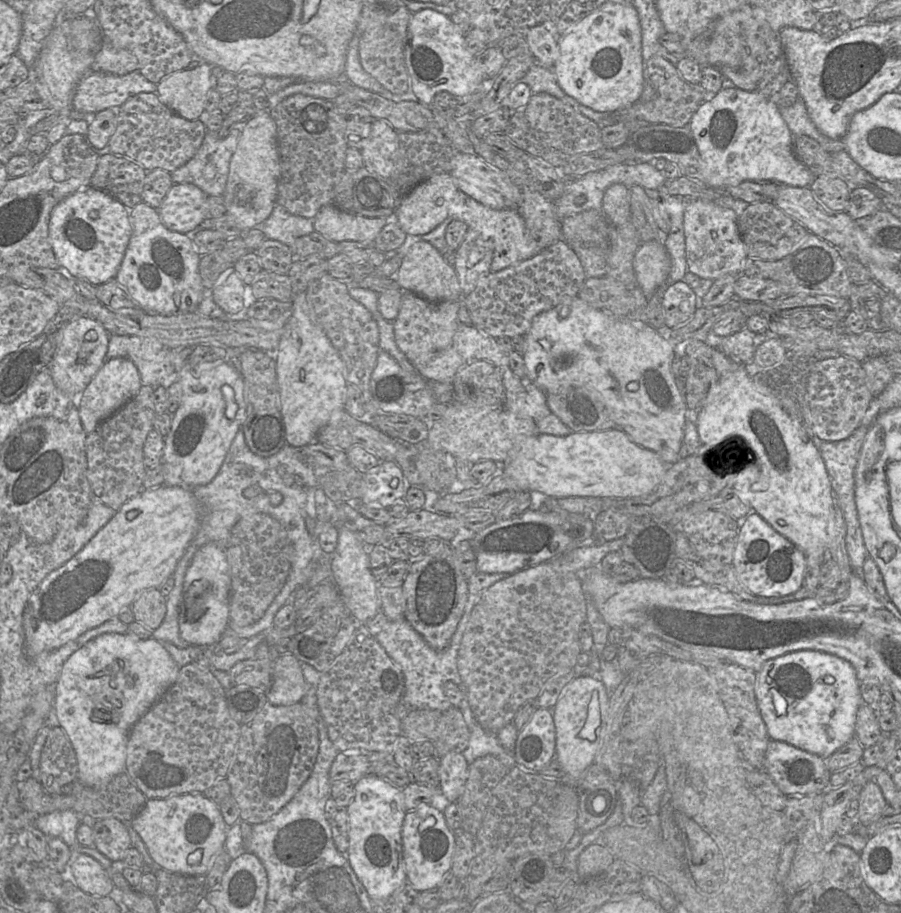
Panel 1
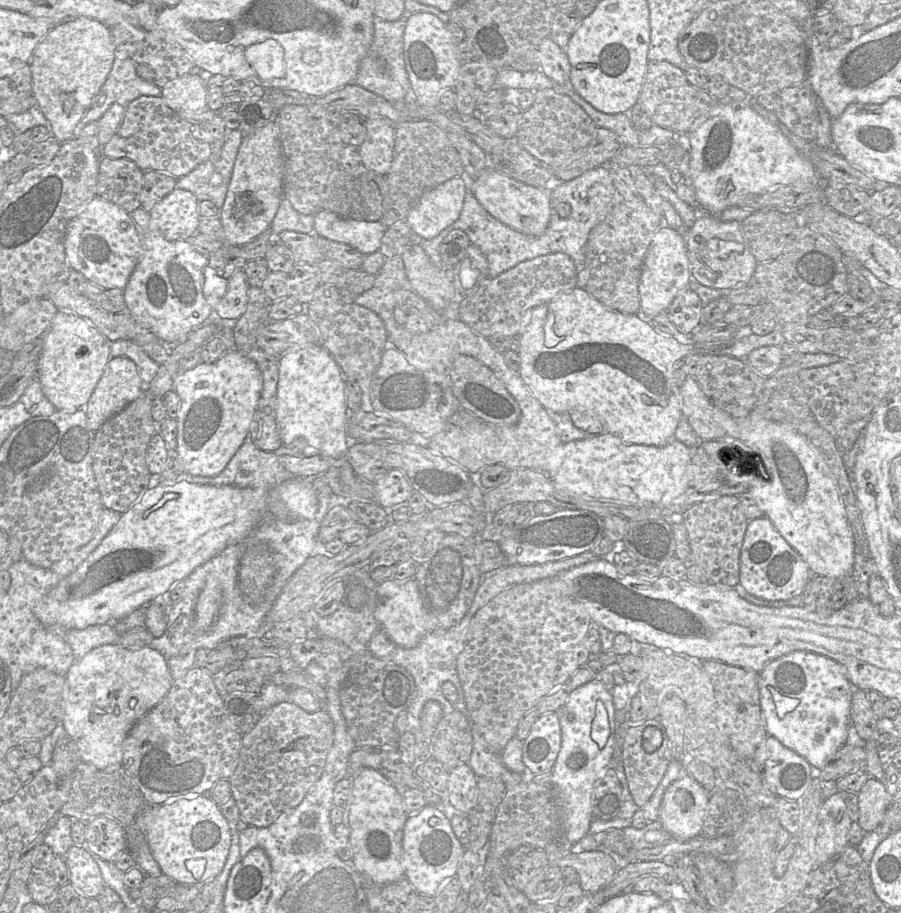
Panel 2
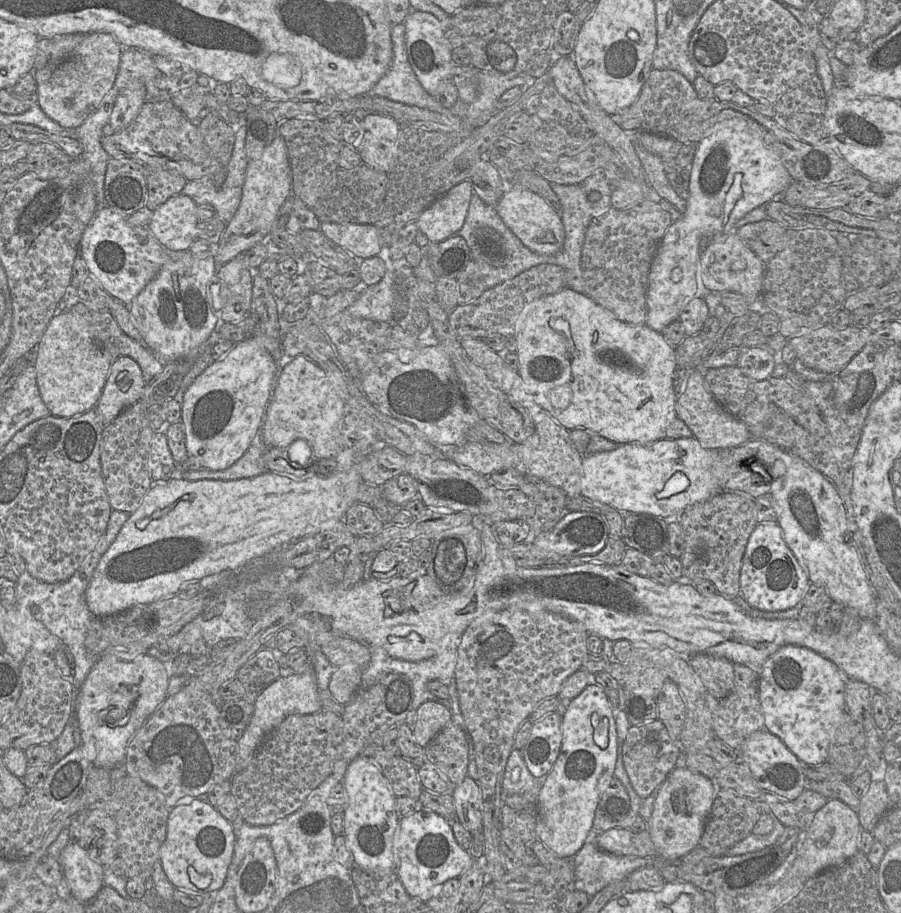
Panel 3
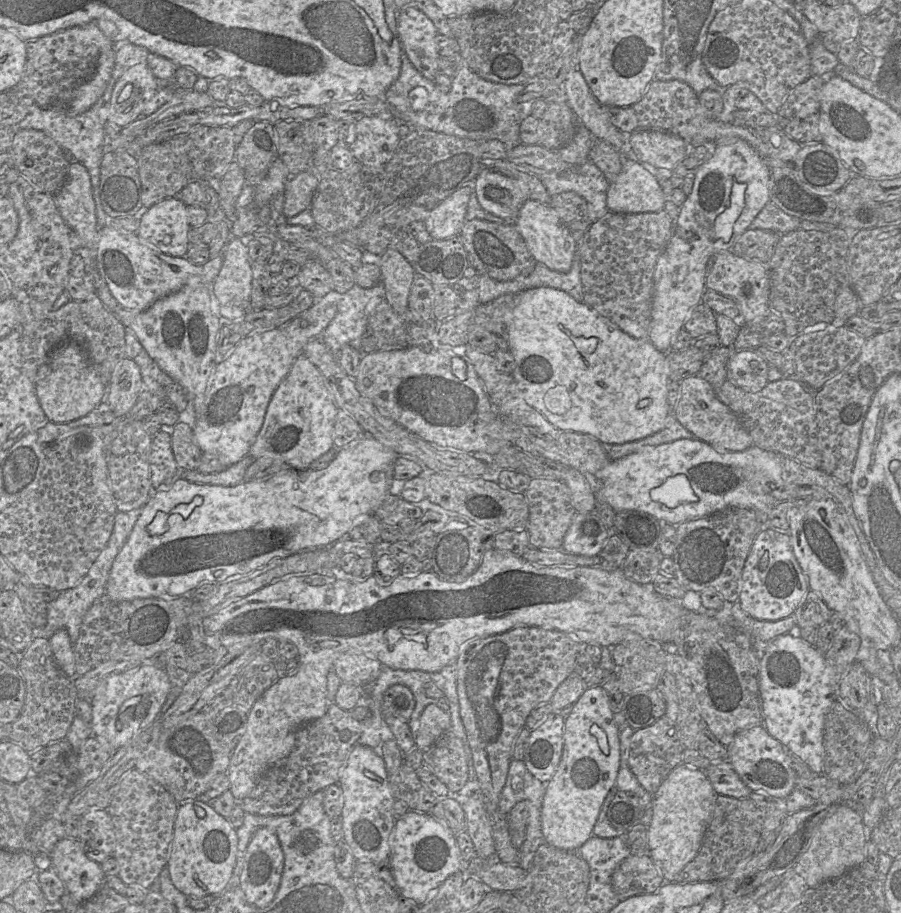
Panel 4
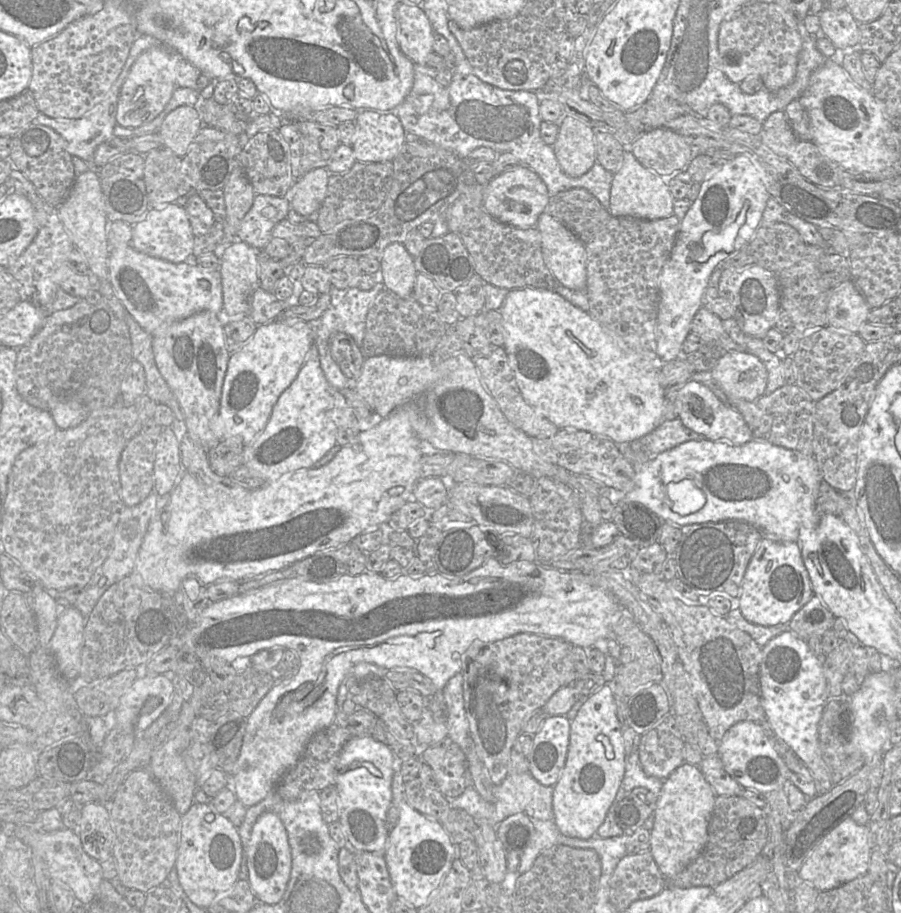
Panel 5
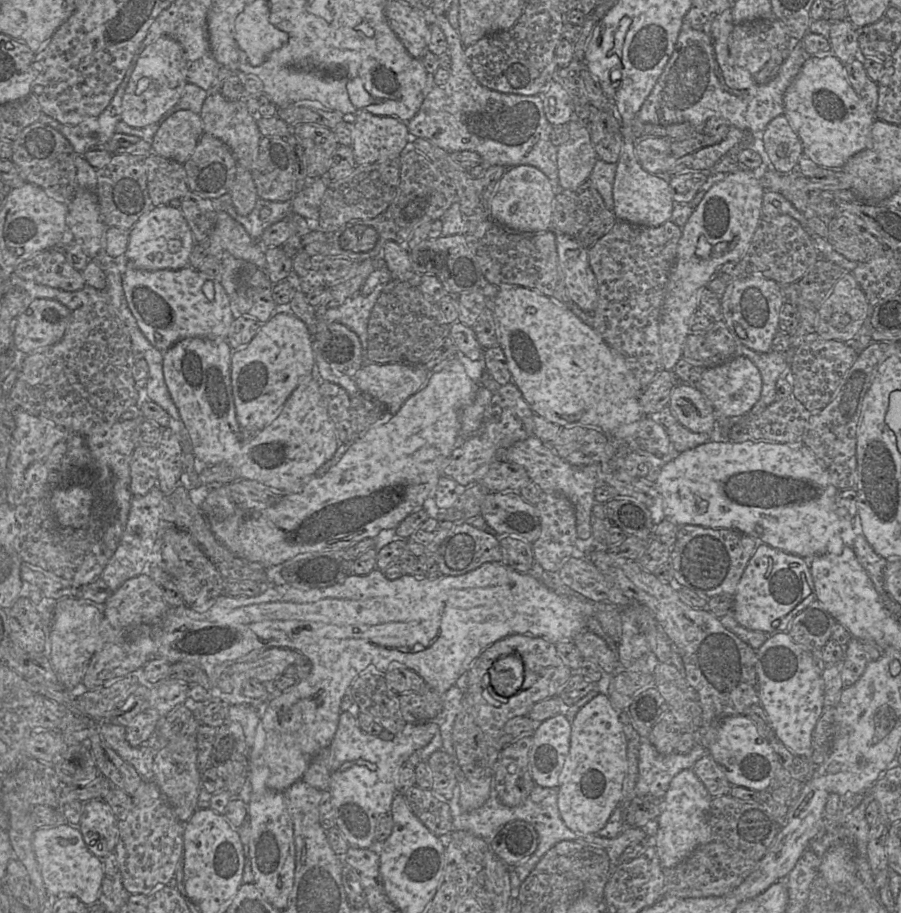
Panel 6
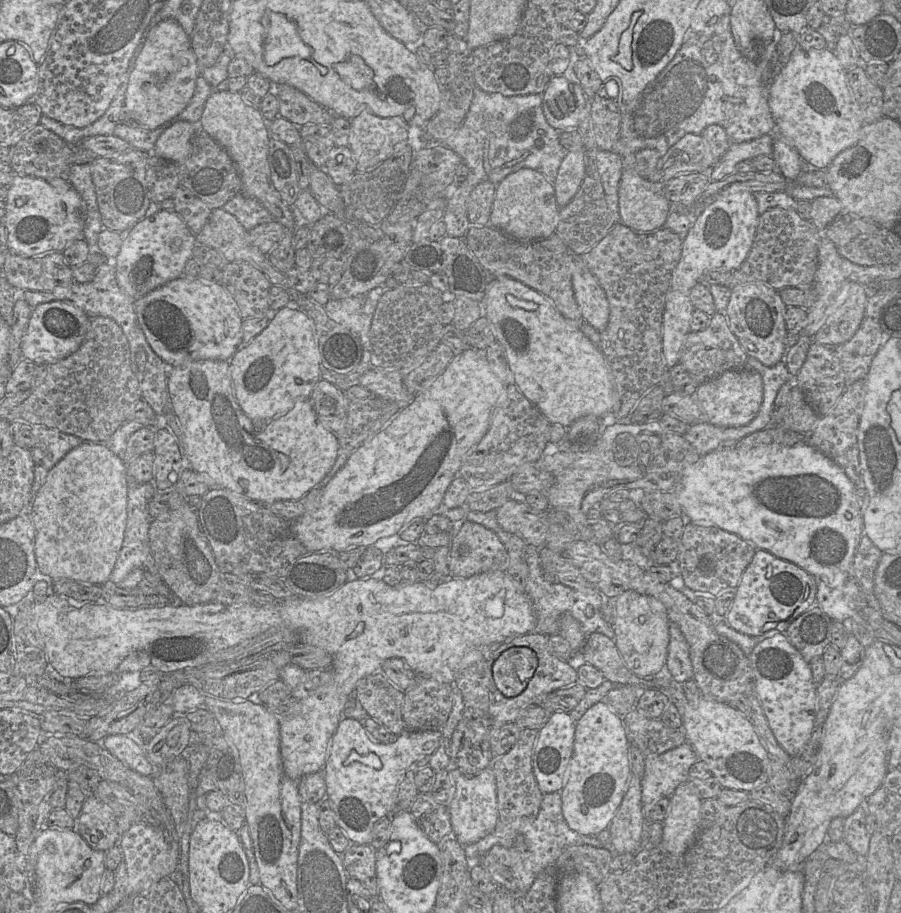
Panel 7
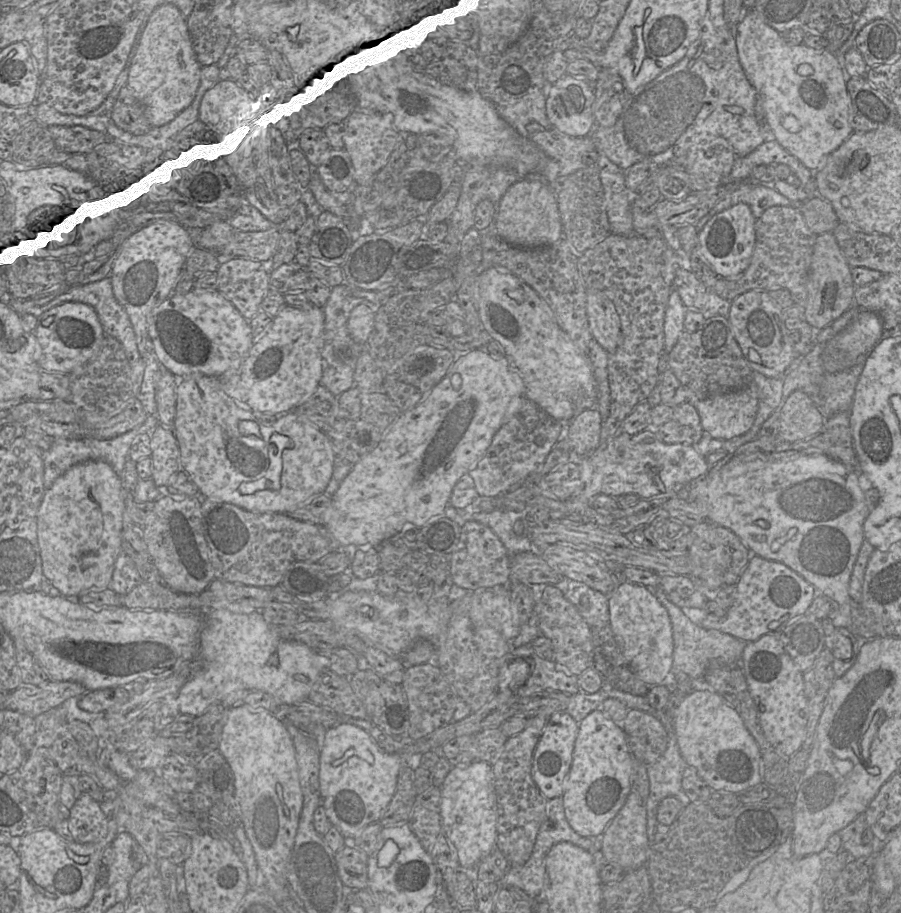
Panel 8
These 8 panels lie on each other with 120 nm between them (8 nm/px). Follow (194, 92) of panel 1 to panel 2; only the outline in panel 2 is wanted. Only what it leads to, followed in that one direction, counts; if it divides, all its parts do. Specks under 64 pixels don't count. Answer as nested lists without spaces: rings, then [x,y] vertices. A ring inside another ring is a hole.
[[[188,73],[180,76],[161,88],[165,104],[180,117],[200,123],[208,109],[208,87],[200,74]]]

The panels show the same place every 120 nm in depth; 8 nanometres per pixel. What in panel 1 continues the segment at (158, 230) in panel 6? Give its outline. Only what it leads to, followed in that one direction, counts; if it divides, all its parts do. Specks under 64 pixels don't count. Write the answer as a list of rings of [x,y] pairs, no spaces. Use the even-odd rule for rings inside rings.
[[[173,184],[156,210],[167,229],[186,234],[210,218],[207,199],[208,195],[194,184]]]

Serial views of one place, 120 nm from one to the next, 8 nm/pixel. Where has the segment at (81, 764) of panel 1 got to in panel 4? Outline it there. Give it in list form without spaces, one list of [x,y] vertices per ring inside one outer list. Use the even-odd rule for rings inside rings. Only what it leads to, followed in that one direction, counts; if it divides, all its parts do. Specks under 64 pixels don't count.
[[[143,663],[135,669],[105,676],[90,702],[92,736],[105,738],[114,749],[127,745],[157,719],[170,690],[169,676],[157,664]]]

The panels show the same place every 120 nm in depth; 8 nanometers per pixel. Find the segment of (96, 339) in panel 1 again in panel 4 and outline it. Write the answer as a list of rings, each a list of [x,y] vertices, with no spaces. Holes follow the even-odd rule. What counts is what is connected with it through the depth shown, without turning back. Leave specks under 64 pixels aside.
[[[65,342],[54,350],[50,359],[40,367],[35,386],[44,414],[54,423],[77,420],[96,408],[106,397],[106,377],[101,376],[83,350],[73,342]]]

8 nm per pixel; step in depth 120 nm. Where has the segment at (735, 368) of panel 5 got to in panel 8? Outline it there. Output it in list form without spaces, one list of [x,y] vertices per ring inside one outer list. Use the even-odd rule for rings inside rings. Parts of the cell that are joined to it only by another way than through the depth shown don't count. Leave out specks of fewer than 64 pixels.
[[[754,382],[744,388],[710,396],[696,404],[703,430],[716,439],[731,439],[752,427],[759,408]]]

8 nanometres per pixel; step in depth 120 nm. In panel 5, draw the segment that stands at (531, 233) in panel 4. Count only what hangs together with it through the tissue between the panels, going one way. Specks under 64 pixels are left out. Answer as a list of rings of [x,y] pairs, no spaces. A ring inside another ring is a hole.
[[[547,212],[539,216],[536,228],[541,234],[545,265],[556,281],[571,290],[585,290],[585,244]]]

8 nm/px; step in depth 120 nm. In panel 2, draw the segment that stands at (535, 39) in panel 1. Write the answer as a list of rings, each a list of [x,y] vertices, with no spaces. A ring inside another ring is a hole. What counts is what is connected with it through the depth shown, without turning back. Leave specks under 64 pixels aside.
[[[550,36],[541,40],[537,50],[540,70],[557,83],[570,84],[571,67],[565,50],[557,45]]]

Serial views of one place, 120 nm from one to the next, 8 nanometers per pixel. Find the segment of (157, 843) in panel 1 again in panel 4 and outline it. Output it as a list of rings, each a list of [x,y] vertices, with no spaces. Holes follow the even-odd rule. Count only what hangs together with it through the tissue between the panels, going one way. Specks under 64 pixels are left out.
[[[196,799],[189,800],[179,804],[177,809],[166,868],[173,885],[187,897],[219,896],[226,890],[231,879],[237,858],[237,849],[237,832],[230,821],[219,815],[211,804]]]

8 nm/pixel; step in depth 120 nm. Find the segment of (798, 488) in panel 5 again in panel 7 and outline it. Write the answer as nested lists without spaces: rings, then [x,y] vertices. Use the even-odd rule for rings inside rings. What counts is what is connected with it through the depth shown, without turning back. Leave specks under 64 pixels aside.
[[[806,442],[793,446],[770,444],[751,449],[720,447],[687,467],[674,487],[683,517],[708,520],[774,556],[802,568],[830,588],[841,588],[851,577],[852,563],[862,535],[863,513],[855,496],[855,484],[836,463]]]

